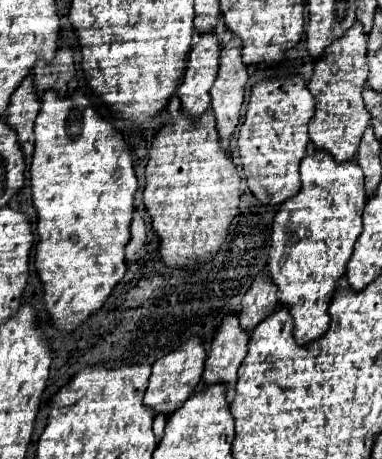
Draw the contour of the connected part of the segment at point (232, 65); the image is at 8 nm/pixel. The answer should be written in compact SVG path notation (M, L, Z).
M232 38L232 42L220 52L218 78L210 88L210 108L216 116L216 130L220 134L220 142L226 154L230 154L230 140L240 122L240 108L244 102L246 82L248 72L240 56L240 40Z

